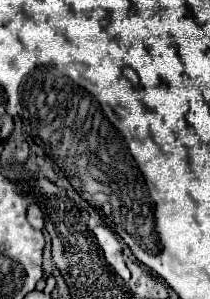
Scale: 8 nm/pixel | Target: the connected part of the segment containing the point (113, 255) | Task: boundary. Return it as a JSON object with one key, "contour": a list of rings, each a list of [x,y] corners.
{"contour":[[[97,225],[93,229],[97,241],[99,241],[99,247],[103,249],[103,255],[107,259],[107,263],[113,267],[113,269],[119,269],[119,275],[127,281],[129,279],[129,269],[123,261],[123,243],[121,239],[117,237],[117,233],[107,227],[107,225]]]}

